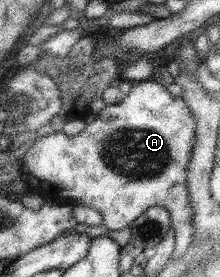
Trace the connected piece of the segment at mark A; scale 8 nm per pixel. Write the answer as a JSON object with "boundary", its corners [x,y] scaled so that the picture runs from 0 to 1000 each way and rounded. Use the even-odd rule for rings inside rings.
{"boundary":[[[677,285],[618,292],[595,300],[595,314],[582,336],[523,375],[473,379],[455,394],[441,433],[391,448],[382,466],[345,487],[318,491],[286,480],[277,469],[195,495],[159,502],[155,520],[118,542],[114,560],[95,563],[100,592],[86,606],[86,621],[118,664],[132,664],[132,686],[145,704],[173,704],[209,729],[309,729],[341,740],[382,744],[391,751],[418,751],[418,758],[445,765],[464,783],[464,816],[491,827],[491,838],[541,834],[564,819],[595,812],[595,805],[655,762],[691,744],[727,744],[745,751],[768,773],[768,794],[791,848],[786,906],[777,910],[777,931],[809,931],[827,924],[868,881],[873,866],[873,755],[864,755],[864,729],[855,729],[855,697],[845,697],[845,606],[855,606],[855,585],[864,585],[864,556],[873,556],[873,527],[882,527],[886,487],[886,433],[873,408],[855,397],[855,386],[836,375],[823,350],[782,350],[750,321],[750,307],[714,300],[714,289]]]}

